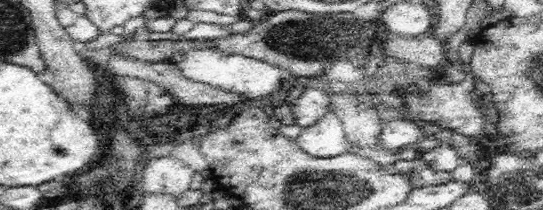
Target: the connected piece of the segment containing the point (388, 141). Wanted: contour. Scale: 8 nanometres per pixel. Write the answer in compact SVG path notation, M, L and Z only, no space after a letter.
M395 117L390 121L381 121L381 126L382 133L376 137L378 145L392 152L408 145L417 147L421 138L427 138L425 131L414 120Z

